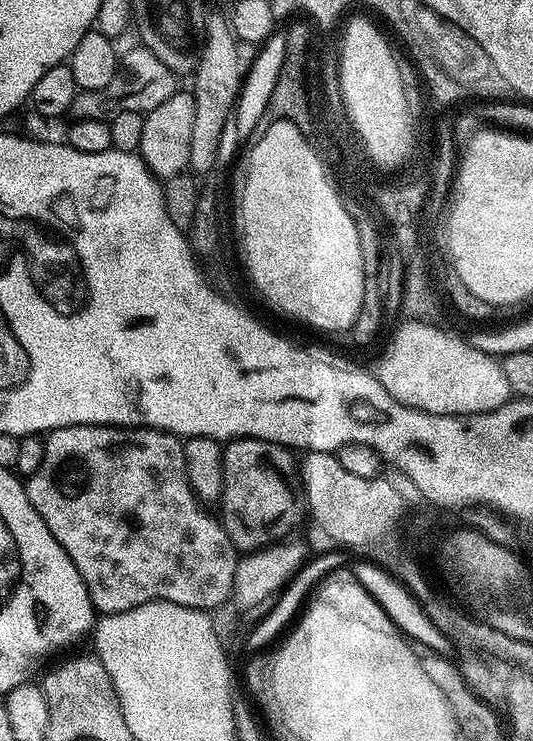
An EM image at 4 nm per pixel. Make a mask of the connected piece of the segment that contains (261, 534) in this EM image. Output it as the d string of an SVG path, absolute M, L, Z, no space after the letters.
M230 440L223 445L223 450L224 489L220 491L218 507L230 542L244 554L277 543L295 522L300 508L302 512L297 488L302 480L298 460L283 444L269 440Z

